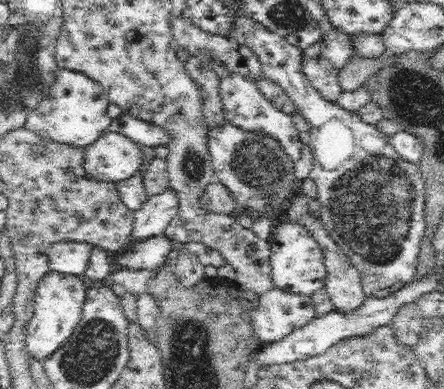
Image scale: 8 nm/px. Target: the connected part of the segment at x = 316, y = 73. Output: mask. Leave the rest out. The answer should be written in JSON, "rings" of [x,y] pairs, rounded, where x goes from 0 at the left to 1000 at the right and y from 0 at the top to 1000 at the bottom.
{"rings":[[[678,129],[676,175],[700,219],[716,231],[716,239],[739,260],[759,265],[775,239],[766,206],[761,206],[761,175],[745,154],[732,144],[698,149],[682,139]]]}

